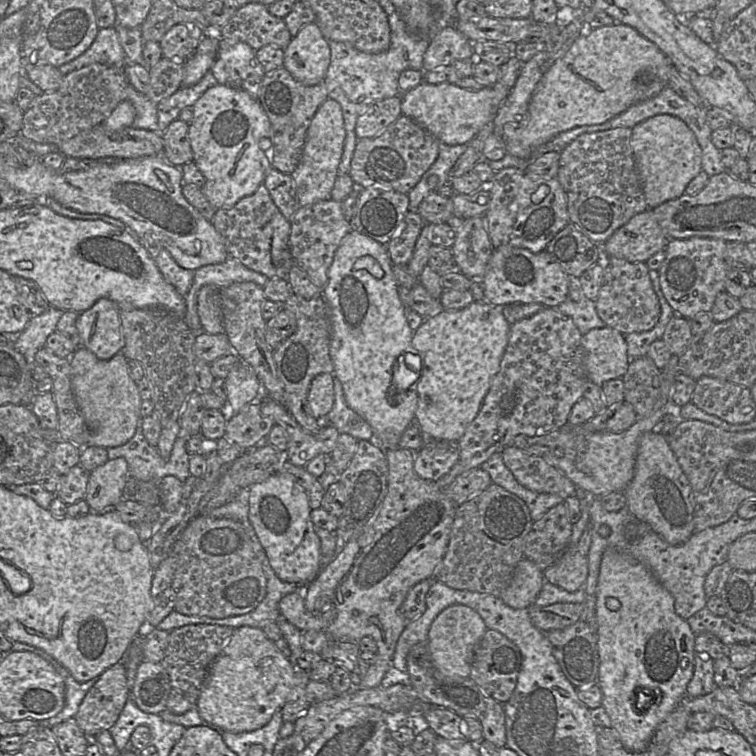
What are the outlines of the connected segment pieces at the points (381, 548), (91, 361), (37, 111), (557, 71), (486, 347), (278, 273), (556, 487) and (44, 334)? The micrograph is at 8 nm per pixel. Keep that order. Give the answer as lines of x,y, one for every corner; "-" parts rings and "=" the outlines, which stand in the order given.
407,448
389,449
385,452
385,456
388,463
388,486
387,493
383,502
375,514
375,516
362,528
357,530
347,541
344,547
333,557
333,559
324,566
316,579
310,583
306,588
306,596
312,596
313,601
317,601
319,597
328,596
332,600
332,604
336,610
335,619
328,625
325,631
307,631
302,635
302,648
304,651
310,651
320,653
325,644
330,639
339,641
354,641
359,642
363,637
369,636
373,638
377,644
377,650
381,652
381,655
385,657
387,655
393,656
397,644
397,640
406,626
407,621
401,614
401,606
409,592
409,590
418,582
432,578
437,570
437,567
441,563
443,556
447,550
449,543
451,528
456,511
456,505
450,500
444,493
444,489
437,486
436,481
425,480
420,478
414,471
415,452
=
82,345
69,358
71,388
90,431
87,445
117,447
128,442
135,434
142,399
130,375
128,361
121,352
109,360
101,360
=
94,63
63,76
59,88
35,96
23,113
20,135
41,144
59,144
82,131
102,124
121,101
126,99
129,82
124,67
=
614,25
586,29
542,76
520,122
504,126
507,153
529,159
533,151
561,132
602,124
668,86
670,59
633,27
=
473,301
463,309
443,310
436,316
425,318
414,332
410,345
421,358
420,376
416,382
418,404
415,422
423,434
424,443
425,439
459,441
477,416
492,380
500,370
508,344
511,324
504,317
502,308
488,302
=
264,184
232,207
216,210
211,222
221,236
228,255
268,279
287,278
290,267
294,265
289,245
290,222
275,205
=
506,446
501,454
506,467
511,471
518,483
525,488
538,493
558,494
563,499
576,496
578,488
560,470
550,465
543,457
531,455
515,446
=
49,306
44,313
32,316
26,327
15,337
12,346
24,356
29,368
35,363
36,352
45,346
47,337
56,331
63,312

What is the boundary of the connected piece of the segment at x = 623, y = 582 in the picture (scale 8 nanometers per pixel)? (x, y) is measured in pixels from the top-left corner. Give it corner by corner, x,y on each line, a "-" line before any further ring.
608,548
604,551
600,563
598,582
596,588
595,601
596,635
597,649
599,654
598,686
602,692
602,708
610,718
611,727
617,732
624,748
629,752
643,752
649,746
649,743
665,718
672,713
680,704
680,701
687,696
686,689
694,673
694,639
695,635
691,631
686,620
678,616
674,610
674,598
670,592
665,589
661,583
654,577
651,571
642,563
623,552
614,548

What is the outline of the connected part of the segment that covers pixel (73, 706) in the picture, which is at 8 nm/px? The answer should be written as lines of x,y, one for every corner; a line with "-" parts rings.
13,642
13,650
16,651
32,651
41,655
44,659
50,662
56,671
62,676
65,683
65,705
60,713
56,716
45,719
38,720
42,726
52,728
53,726
66,721
70,718
75,718
75,715
79,709
87,692
92,688
92,686
97,682
99,677
93,678
87,682
77,682
69,671
63,667
59,662
57,662
52,656
46,654
43,650
40,650
34,646
23,642

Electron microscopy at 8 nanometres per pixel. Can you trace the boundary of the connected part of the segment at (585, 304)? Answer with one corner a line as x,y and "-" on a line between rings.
569,276
567,299
556,308
571,317
582,335
594,328
606,327
606,323
597,313
595,301
584,294
579,277

